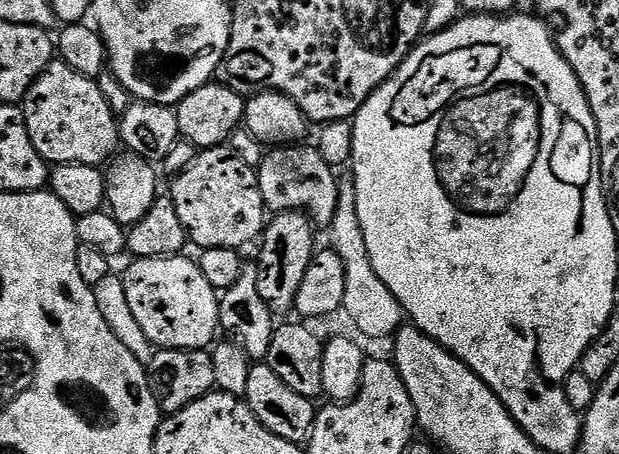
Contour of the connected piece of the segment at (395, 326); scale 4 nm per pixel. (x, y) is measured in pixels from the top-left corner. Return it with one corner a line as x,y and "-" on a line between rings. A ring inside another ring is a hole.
345,173
337,179
339,204
335,208
335,220
327,228
328,245
337,253
339,260
343,260
343,272
347,272
347,289
343,291
343,314
353,321
354,328
358,330
356,333
362,339
389,340
401,329
407,315
399,300
395,300
391,288
387,288
383,280
379,280
379,272
375,272
375,267
371,264
367,239
363,236
363,224
359,224
359,212
355,204
355,180
352,173

